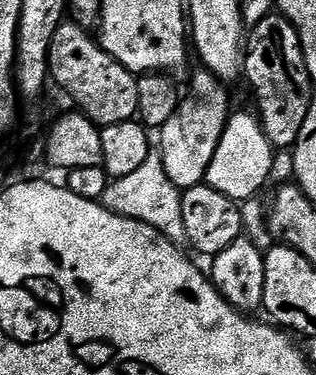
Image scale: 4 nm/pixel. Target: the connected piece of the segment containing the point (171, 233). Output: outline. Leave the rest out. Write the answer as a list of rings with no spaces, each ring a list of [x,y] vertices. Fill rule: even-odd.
[[[150,154],[148,161],[144,161],[140,169],[128,173],[128,177],[111,179],[100,202],[112,213],[123,215],[126,219],[144,221],[144,225],[152,225],[152,229],[160,229],[164,237],[168,237],[176,244],[186,243],[182,191],[168,177],[168,173],[164,173],[164,161],[161,154]]]

